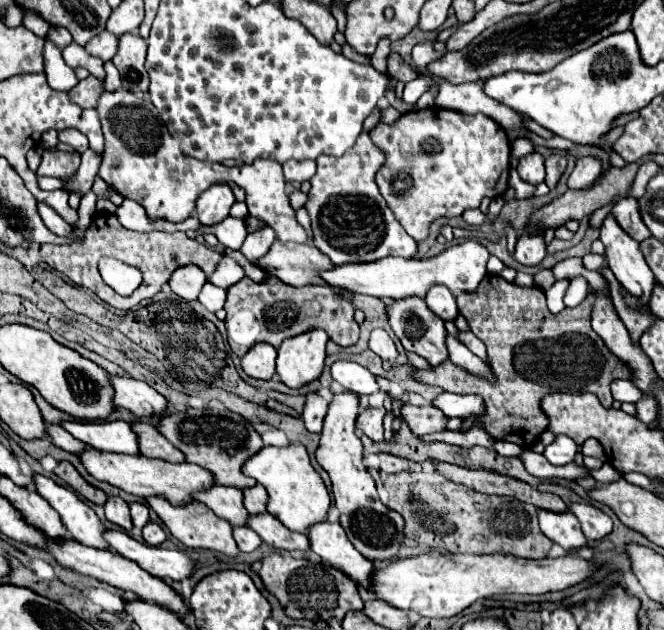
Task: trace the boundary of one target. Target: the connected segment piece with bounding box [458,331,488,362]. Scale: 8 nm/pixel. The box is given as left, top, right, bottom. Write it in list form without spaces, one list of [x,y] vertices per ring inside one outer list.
[[[459,331],[458,339],[475,355],[480,357],[484,362],[487,362],[488,356],[486,346],[471,331]]]

